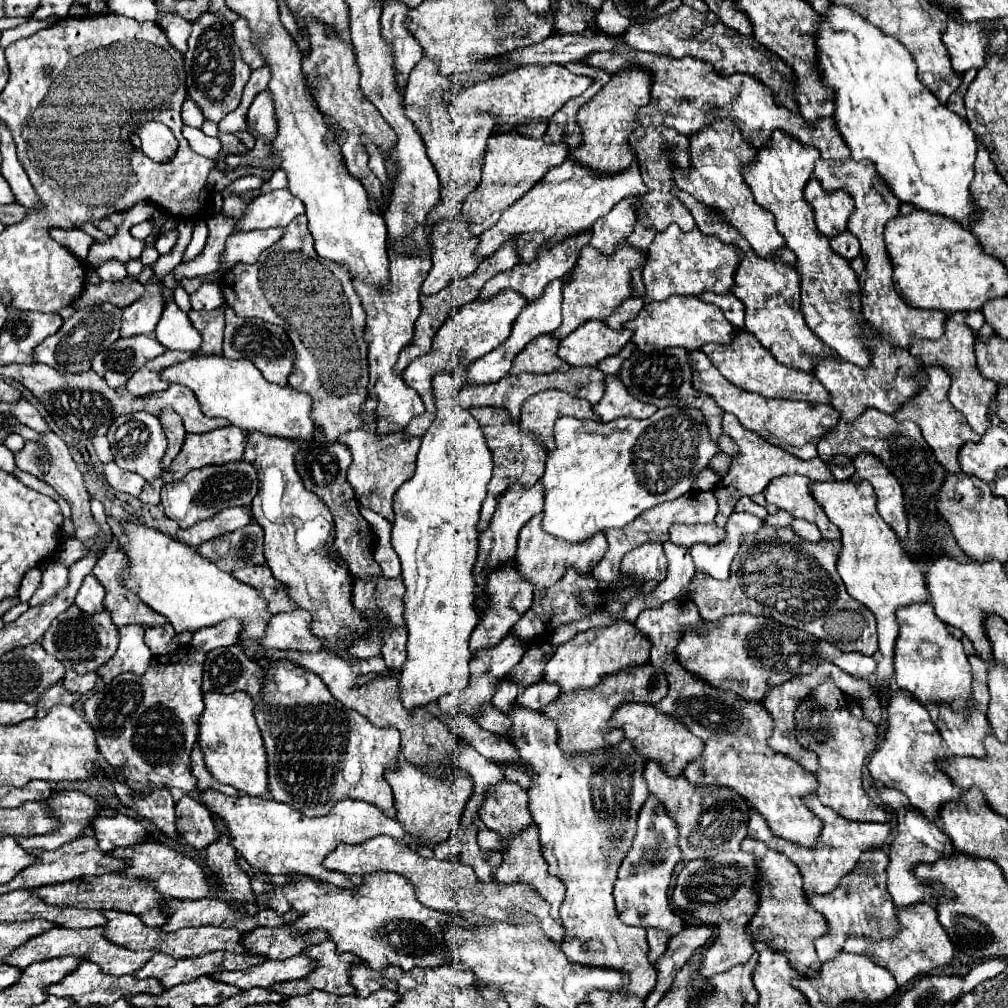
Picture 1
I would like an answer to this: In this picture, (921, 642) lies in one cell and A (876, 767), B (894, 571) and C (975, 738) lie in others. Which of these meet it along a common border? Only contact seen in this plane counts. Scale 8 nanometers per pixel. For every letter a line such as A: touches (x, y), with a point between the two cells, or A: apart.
A: touches (910, 693)
B: touches (898, 631)
C: touches (950, 707)

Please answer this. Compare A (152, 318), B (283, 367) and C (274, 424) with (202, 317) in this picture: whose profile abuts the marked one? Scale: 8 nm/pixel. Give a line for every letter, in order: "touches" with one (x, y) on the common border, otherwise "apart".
A: apart
B: touches (223, 330)
C: touches (210, 354)

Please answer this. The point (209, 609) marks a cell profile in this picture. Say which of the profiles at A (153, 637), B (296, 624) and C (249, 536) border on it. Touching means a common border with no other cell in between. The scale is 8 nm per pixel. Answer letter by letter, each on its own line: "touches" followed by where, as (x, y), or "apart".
A: touches (175, 630)
B: touches (263, 636)
C: touches (212, 562)

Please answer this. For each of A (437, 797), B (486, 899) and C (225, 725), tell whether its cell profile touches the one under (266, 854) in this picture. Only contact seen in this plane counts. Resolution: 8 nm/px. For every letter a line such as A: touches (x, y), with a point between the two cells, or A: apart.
A: touches (400, 824)
B: touches (352, 844)
C: touches (253, 796)

